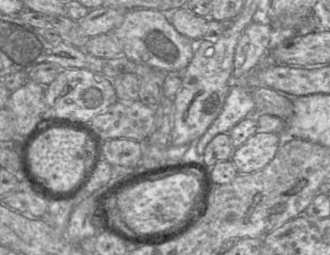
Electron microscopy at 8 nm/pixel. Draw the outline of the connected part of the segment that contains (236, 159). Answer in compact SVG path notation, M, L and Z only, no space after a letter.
M256 131L234 149L230 160L238 174L252 173L265 167L274 158L281 143L279 134Z

